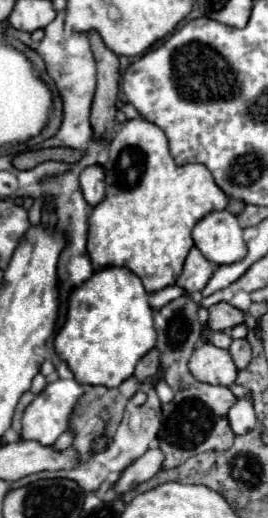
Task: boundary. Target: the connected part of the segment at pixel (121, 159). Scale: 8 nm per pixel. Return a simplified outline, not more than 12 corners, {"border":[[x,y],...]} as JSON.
{"border":[[127,120],[89,216],[93,268],[175,284],[191,230],[229,196]]}

